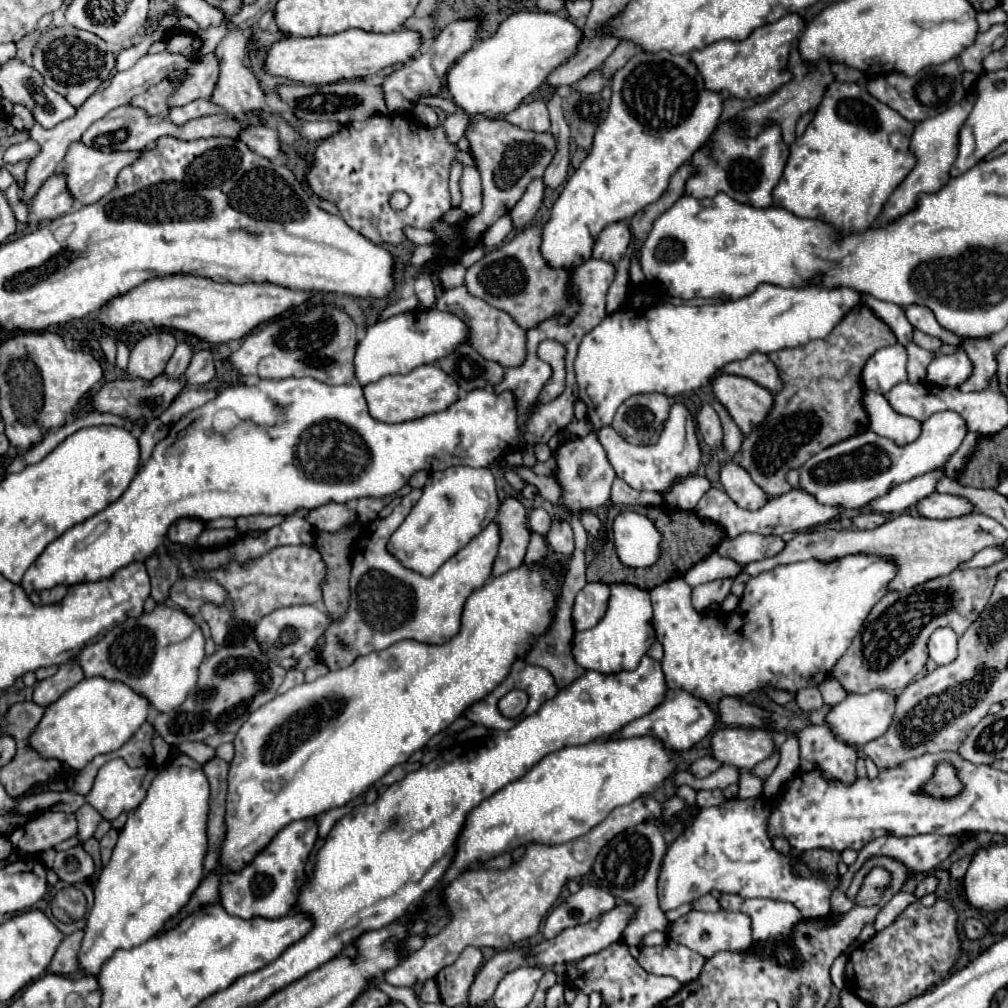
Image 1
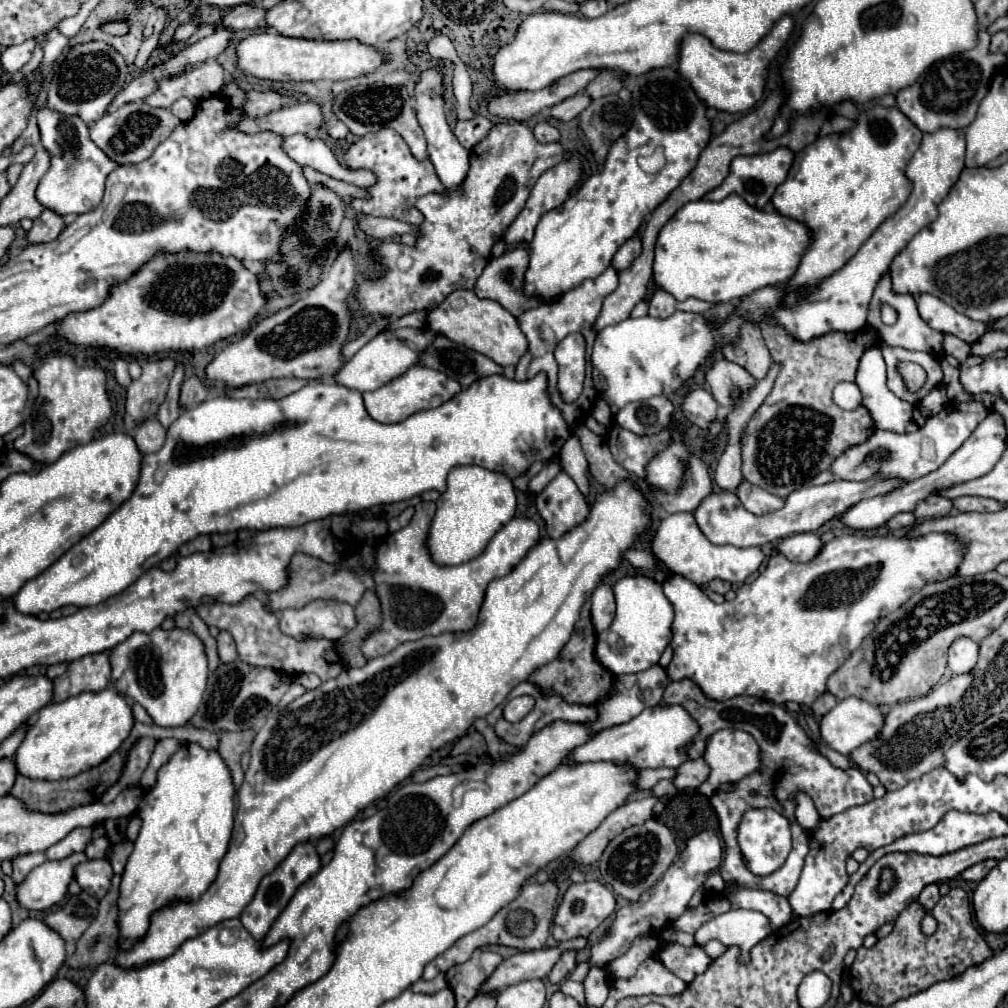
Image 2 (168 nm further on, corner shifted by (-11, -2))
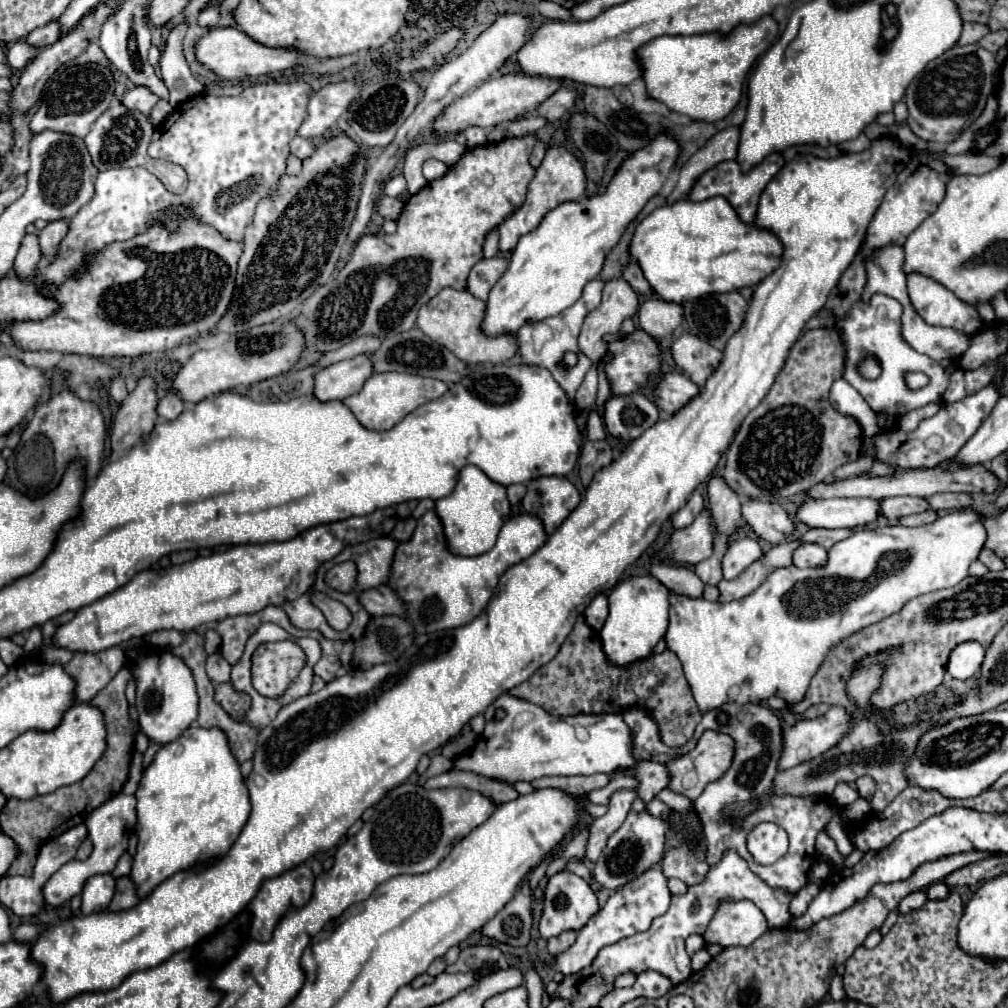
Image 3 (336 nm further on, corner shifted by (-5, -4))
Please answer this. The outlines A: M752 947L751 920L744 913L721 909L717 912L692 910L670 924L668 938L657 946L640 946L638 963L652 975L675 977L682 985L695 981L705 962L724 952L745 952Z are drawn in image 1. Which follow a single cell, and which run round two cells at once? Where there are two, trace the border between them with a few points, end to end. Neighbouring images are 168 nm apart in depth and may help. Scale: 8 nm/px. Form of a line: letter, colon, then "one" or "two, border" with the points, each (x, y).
A: two, border (667, 938), (696, 950), (706, 959)

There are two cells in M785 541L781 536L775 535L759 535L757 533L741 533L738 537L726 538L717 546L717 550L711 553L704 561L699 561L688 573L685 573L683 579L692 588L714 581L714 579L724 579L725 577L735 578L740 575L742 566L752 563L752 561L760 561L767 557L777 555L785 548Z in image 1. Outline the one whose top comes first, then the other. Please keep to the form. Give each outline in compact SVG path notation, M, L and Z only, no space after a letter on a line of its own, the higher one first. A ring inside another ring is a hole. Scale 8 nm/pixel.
M746 532L738 537L724 539L716 551L720 557L733 559L739 566L745 566L752 561L777 555L785 548L785 544L781 536Z
M715 550L704 561L699 561L688 573L685 573L683 579L692 588L714 581L714 579L724 579L725 577L735 578L740 575L742 566L735 563L733 559L720 557Z

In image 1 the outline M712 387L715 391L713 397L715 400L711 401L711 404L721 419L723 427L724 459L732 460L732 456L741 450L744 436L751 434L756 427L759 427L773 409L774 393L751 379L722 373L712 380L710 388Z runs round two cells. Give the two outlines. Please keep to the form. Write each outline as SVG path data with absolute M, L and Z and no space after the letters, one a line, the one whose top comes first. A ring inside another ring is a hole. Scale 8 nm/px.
M720 373L712 380L710 388L712 387L713 391L715 391L713 399L719 400L723 404L744 436L751 434L756 427L759 427L773 409L774 393L765 389L765 387L761 387L755 381L751 381L751 379Z
M719 400L711 401L712 407L717 412L723 427L724 459L732 460L732 456L741 450L744 434L739 430L734 419L729 416L727 409Z

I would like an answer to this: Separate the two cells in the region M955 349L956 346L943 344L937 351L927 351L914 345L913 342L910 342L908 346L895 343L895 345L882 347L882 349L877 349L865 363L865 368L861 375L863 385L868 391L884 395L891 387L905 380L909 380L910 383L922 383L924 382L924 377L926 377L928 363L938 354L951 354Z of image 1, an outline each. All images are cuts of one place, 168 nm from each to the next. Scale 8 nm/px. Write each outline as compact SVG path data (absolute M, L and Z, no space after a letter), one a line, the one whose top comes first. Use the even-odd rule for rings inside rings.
M910 342L906 346L908 356L908 380L910 383L922 383L926 377L928 363L938 354L951 354L956 349L956 346L943 344L937 351L927 351Z
M895 343L877 349L865 363L861 375L863 385L868 391L884 395L897 383L908 380L907 366L906 346Z

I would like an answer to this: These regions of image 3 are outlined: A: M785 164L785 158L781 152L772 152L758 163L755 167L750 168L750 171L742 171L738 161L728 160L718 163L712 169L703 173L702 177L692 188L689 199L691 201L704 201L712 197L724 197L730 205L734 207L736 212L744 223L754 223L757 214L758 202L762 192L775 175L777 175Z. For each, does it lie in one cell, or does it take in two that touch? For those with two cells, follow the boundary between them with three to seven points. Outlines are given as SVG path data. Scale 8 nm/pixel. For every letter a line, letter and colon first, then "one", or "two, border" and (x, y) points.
A: one

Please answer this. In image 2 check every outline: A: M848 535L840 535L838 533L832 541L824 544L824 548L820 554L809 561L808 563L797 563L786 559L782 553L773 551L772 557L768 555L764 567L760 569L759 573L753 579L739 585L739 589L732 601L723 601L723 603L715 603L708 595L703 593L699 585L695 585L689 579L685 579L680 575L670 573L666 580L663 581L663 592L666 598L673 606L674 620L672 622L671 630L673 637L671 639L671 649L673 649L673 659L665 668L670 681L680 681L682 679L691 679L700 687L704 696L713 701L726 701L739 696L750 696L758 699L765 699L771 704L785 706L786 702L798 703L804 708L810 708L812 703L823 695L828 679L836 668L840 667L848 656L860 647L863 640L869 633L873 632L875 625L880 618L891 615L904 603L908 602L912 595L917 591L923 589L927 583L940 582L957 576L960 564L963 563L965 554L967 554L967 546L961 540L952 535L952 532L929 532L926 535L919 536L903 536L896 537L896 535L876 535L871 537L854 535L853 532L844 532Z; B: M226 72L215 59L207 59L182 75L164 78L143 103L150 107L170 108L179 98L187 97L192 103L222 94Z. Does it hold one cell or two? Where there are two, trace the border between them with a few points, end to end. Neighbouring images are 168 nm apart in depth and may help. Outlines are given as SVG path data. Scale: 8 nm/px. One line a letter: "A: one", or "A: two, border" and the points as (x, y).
A: one
B: one

